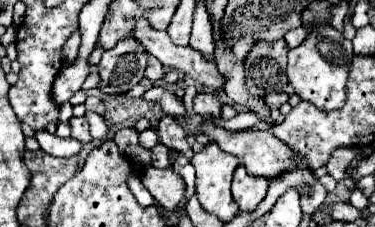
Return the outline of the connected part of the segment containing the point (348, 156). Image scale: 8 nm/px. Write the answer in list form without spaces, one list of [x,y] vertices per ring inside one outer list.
[[[353,147],[337,149],[337,151],[331,155],[329,163],[327,163],[327,173],[329,173],[333,179],[341,181],[341,179],[347,175],[347,167],[349,167],[349,163],[355,159],[355,155],[357,155],[357,149],[353,149]]]

